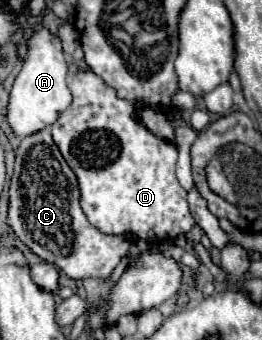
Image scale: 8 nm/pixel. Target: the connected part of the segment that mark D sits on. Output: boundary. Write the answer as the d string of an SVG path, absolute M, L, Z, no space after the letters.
M79 71L73 75L69 89L73 101L51 125L51 133L61 155L77 175L81 189L81 209L89 223L101 233L133 235L131 239L143 239L147 243L171 241L179 235L187 235L195 221L187 209L187 191L175 177L177 147L145 129L135 115L135 103L119 99L111 87L103 87L103 81L93 71Z

